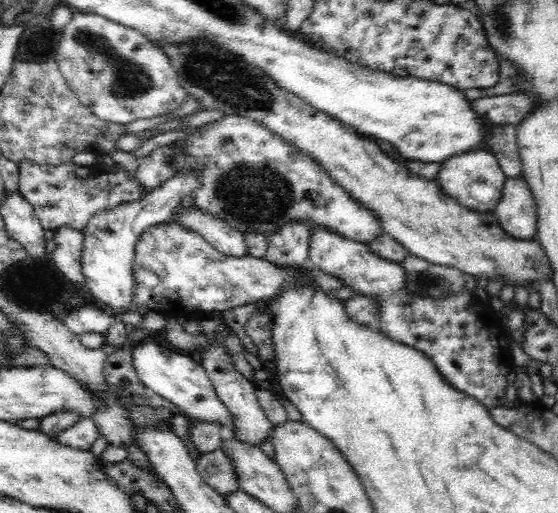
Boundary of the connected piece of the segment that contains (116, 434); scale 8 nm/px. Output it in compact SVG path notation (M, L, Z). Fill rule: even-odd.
M112 401L106 409L98 411L91 418L96 423L98 431L108 439L109 444L119 446L122 443L134 443L132 422L128 420L119 401Z

